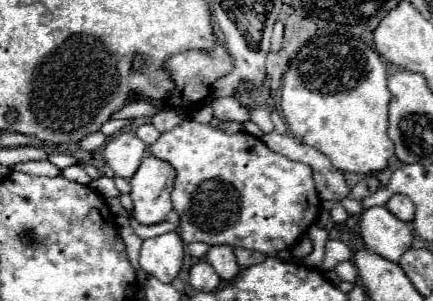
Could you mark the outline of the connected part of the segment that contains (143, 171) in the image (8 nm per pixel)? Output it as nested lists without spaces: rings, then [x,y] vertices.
[[[147,155],[131,177],[133,217],[143,225],[155,225],[167,219],[171,213],[171,191],[175,181],[175,169],[163,159]]]

